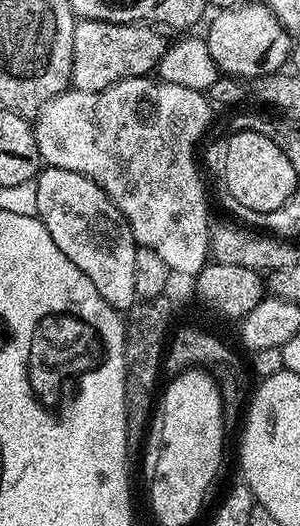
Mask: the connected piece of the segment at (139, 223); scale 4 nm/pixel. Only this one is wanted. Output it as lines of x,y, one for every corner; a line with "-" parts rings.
158,77
123,79
120,83
115,83
113,86
100,91
68,89
57,97
50,99
47,103
42,104
34,116
33,126
37,137
39,158
46,166
69,169
73,173
88,175
98,187
103,188
103,192
113,201
113,205
117,205
117,209
126,217
129,229
133,233
138,246
153,249
153,253
158,253
164,259
165,265
169,265
169,269
176,276
188,275
188,277
194,277
199,274
201,268
207,266
211,253
213,219
207,216
207,191
203,188
203,179
199,176
199,163
195,160
195,146
198,145
199,138
206,133
207,126
211,123
211,109
213,109
213,103
204,92
187,89
185,85
164,83

